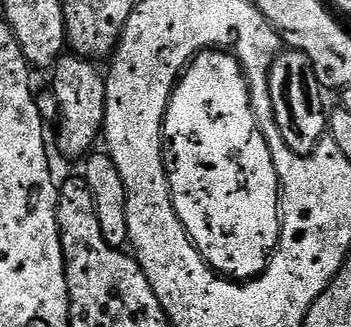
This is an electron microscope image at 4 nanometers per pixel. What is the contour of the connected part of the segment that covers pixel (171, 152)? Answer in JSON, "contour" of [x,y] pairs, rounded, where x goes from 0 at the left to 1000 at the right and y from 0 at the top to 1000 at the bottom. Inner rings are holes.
{"contour":[[[595,153],[567,159],[544,196],[524,211],[516,235],[501,251],[501,269],[473,336],[467,364],[467,437],[473,443],[473,498],[479,505],[479,566],[490,584],[496,642],[519,679],[519,691],[536,709],[536,725],[553,740],[553,752],[581,780],[581,804],[595,807],[618,835],[681,859],[738,850],[764,820],[775,783],[786,774],[786,755],[798,737],[798,547],[781,520],[781,495],[769,459],[752,431],[752,413],[729,385],[729,355],[718,343],[718,303],[707,284],[707,242],[695,235],[695,217],[672,174],[650,153]]]}

